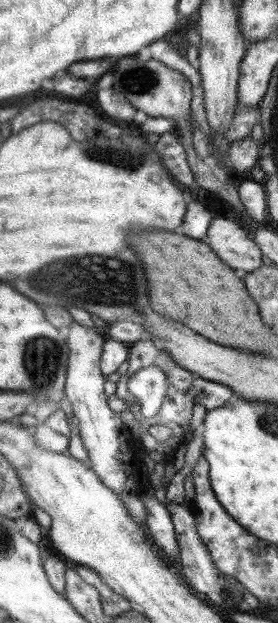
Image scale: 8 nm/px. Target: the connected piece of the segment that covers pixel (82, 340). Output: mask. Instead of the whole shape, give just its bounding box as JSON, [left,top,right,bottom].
[63,322,151,542]

